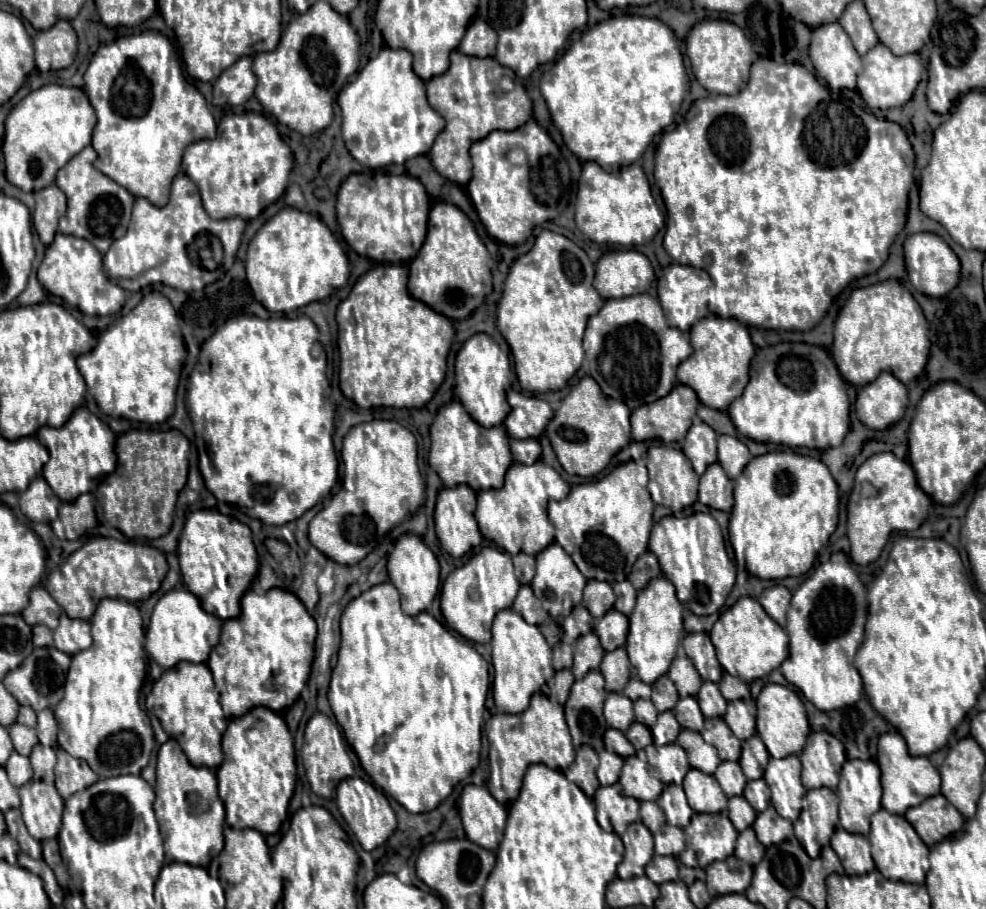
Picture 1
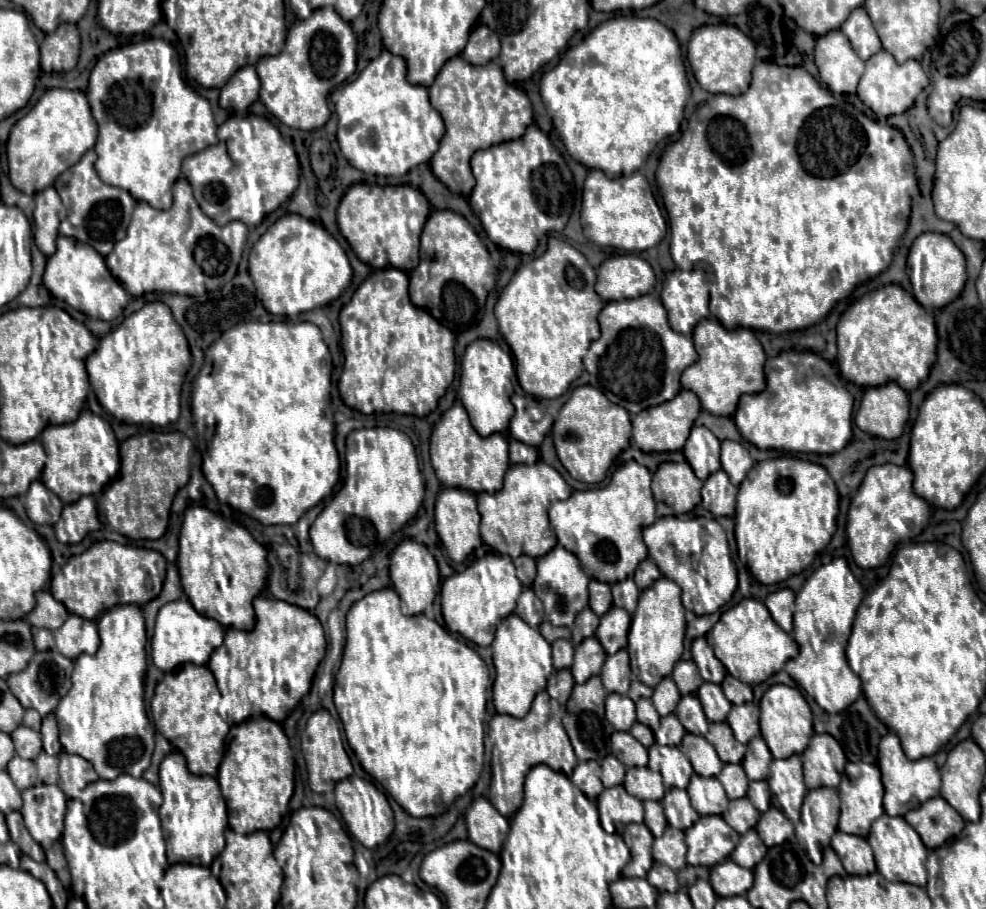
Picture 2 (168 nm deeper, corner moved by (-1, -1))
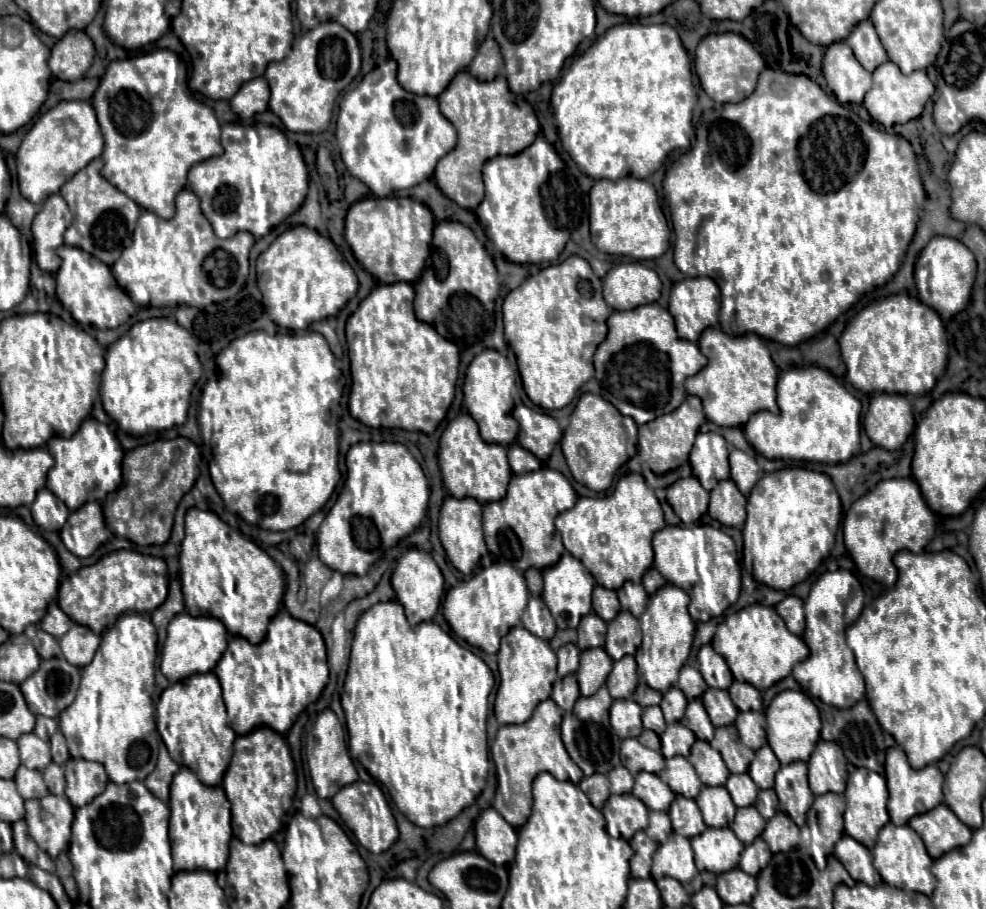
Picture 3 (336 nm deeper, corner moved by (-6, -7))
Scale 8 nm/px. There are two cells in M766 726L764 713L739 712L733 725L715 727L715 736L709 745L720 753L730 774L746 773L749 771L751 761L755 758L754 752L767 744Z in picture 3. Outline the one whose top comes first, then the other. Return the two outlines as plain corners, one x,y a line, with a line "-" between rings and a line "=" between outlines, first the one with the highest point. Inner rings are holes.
739,712
734,726
740,736
742,744
750,750
758,750
767,744
767,722
764,713
=
734,724
715,727
715,736
709,745
720,753
730,774
748,772
749,765
755,758
755,751
742,744

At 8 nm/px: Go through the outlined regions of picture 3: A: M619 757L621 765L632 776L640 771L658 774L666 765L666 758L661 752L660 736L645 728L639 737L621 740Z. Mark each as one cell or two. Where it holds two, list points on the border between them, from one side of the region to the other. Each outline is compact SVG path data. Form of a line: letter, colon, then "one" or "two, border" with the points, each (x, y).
A: two, border (637, 737), (643, 744), (660, 751)

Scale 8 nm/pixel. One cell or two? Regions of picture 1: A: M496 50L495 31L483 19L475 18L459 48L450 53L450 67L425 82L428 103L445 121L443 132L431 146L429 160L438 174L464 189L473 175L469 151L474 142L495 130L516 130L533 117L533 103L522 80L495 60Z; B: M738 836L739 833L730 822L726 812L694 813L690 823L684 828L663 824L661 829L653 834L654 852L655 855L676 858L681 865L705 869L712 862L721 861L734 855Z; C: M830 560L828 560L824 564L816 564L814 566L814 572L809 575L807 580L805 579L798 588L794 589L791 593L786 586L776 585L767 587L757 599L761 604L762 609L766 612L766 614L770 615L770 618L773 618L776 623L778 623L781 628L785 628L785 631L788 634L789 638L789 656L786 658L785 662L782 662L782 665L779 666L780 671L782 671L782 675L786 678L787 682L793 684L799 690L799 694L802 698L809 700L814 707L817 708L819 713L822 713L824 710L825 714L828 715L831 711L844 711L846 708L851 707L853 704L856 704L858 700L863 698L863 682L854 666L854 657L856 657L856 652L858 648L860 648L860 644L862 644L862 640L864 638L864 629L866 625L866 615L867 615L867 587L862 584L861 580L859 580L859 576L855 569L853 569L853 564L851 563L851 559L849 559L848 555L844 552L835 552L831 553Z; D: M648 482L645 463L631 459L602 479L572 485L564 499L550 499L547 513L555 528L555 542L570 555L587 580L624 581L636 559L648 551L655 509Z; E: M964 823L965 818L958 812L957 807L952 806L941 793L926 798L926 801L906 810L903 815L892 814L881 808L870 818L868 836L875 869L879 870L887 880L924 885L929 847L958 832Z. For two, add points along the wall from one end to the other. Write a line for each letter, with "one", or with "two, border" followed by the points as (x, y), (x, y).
A: two, border (457, 49), (476, 57), (494, 57)
B: two, border (683, 828), (685, 847), (678, 855), (678, 859)
C: two, border (791, 593), (787, 610), (785, 627)
D: one
E: two, border (903, 815), (917, 835), (929, 846)

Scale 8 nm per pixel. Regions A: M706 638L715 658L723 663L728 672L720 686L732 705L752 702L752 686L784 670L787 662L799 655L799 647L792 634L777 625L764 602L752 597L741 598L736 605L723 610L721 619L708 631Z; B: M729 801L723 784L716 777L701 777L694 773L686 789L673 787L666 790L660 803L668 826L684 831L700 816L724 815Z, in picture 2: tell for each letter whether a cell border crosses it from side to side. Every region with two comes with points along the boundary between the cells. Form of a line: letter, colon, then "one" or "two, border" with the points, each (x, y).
A: two, border (728, 674), (734, 675), (751, 686)
B: two, border (686, 789), (690, 804), (700, 815)

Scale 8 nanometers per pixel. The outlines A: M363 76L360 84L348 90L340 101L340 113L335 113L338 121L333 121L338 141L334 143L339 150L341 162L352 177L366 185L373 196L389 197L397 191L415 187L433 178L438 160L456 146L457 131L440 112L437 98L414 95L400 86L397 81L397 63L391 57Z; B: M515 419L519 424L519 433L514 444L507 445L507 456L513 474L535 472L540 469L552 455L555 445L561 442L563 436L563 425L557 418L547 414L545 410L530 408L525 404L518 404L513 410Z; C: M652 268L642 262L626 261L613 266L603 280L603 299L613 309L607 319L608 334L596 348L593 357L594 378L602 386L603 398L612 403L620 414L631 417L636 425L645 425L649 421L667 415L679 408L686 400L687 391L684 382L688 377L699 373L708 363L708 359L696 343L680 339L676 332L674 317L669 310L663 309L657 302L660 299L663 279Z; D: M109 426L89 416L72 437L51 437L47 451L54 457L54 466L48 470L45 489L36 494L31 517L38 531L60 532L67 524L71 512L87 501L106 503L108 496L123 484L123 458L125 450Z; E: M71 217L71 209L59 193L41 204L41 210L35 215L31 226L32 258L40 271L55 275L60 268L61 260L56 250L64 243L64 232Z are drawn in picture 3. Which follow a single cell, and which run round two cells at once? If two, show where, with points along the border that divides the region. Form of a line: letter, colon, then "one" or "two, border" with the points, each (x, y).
A: one
B: two, border (515, 441), (530, 452), (544, 463)
C: two, border (656, 302), (643, 304), (629, 310), (613, 311)
D: two, border (45, 488), (51, 490), (70, 512)
E: one

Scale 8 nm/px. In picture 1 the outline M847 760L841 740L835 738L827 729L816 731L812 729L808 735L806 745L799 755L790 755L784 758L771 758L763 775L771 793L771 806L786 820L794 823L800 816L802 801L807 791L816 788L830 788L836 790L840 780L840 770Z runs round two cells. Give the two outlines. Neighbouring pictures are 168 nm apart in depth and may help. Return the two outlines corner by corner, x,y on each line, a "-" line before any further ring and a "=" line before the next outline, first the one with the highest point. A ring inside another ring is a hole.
812,729
799,759
802,765
801,781
807,791
823,787
836,790
840,770
847,760
841,740
827,729
820,732
=
799,755
771,758
763,775
771,793
771,806
786,820
794,823
800,816
807,789
801,781

